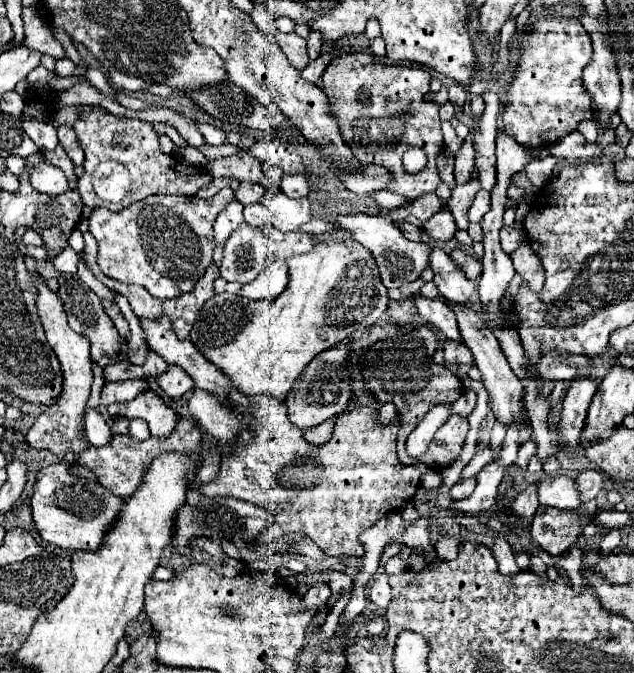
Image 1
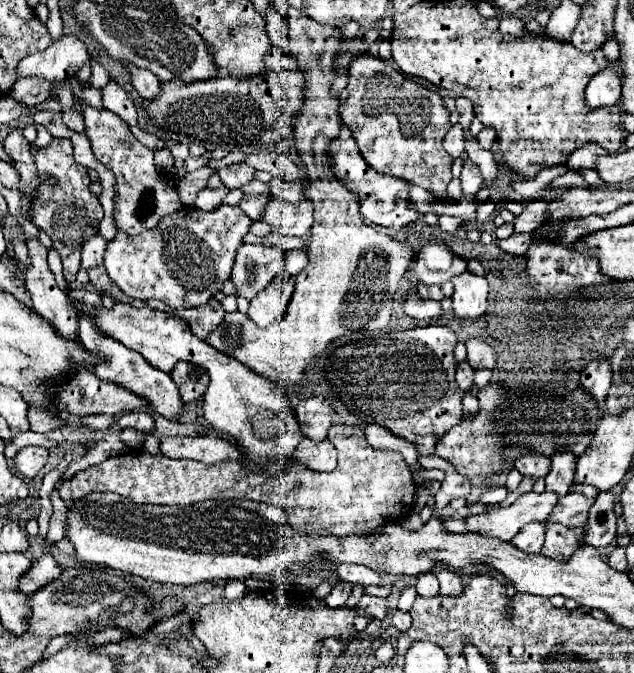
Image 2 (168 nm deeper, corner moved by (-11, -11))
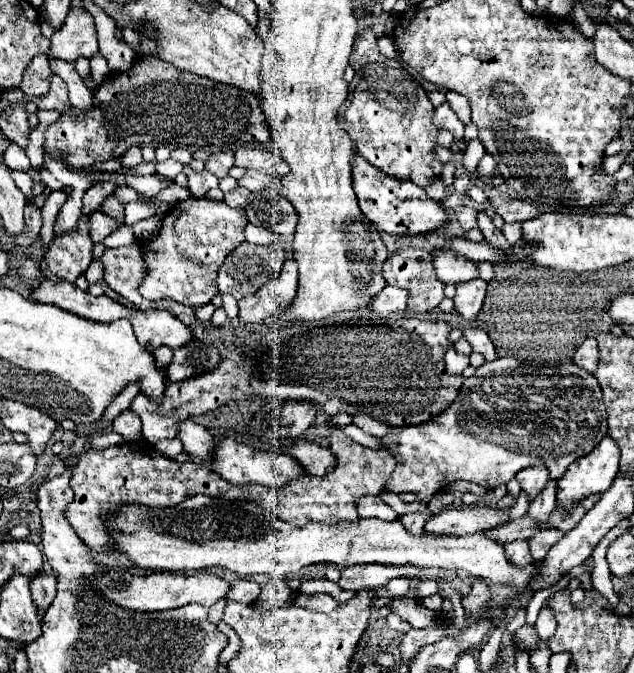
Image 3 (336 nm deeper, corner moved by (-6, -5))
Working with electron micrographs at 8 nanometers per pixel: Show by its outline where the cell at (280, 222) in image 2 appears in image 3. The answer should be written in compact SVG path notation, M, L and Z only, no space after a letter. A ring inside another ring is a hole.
M268 190L252 192L246 202L248 220L256 226L264 226L274 234L294 234L298 224L298 214L286 198L270 200Z

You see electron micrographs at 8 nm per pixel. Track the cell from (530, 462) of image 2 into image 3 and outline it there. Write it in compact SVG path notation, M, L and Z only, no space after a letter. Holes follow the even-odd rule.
M532 466L526 470L522 468L516 474L516 480L520 482L520 486L528 494L528 498L534 498L534 494L538 494L538 490L542 490L542 486L546 486L546 478L548 478L546 466Z

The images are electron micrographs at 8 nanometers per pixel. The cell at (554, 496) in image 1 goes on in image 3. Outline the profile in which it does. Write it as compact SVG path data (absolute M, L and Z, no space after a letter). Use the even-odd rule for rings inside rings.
M480 504L462 510L452 508L430 516L426 520L424 530L430 530L430 534L454 534L454 536L486 532L508 522L508 512L510 510L500 510L500 508L480 506Z

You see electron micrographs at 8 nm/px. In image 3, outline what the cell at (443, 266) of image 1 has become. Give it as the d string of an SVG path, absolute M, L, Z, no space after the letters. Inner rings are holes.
M482 278L460 282L460 284L456 284L454 306L464 318L472 320L478 316L478 312L482 308L484 294L486 294L486 282Z

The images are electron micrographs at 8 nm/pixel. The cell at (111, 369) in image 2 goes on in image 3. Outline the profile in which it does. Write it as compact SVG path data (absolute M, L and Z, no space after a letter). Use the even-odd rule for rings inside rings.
M190 418L178 422L178 438L182 440L182 446L188 454L194 454L198 458L210 458L214 438L208 434L204 426L194 424Z

